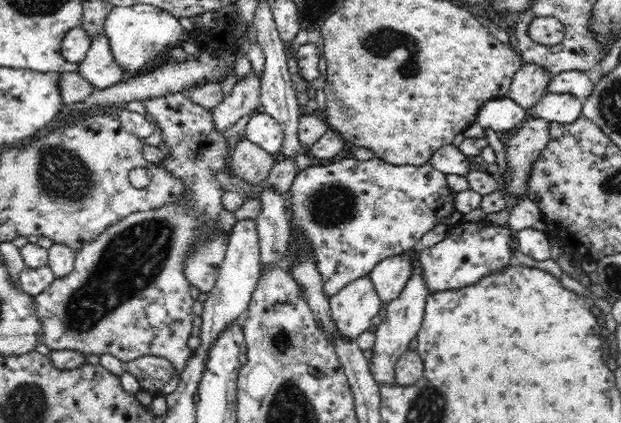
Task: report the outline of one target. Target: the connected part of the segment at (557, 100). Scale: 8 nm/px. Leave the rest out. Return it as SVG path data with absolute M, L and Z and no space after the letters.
M546 90L532 106L532 111L536 112L534 118L548 122L572 123L582 116L582 108L582 99L566 93L550 93Z

